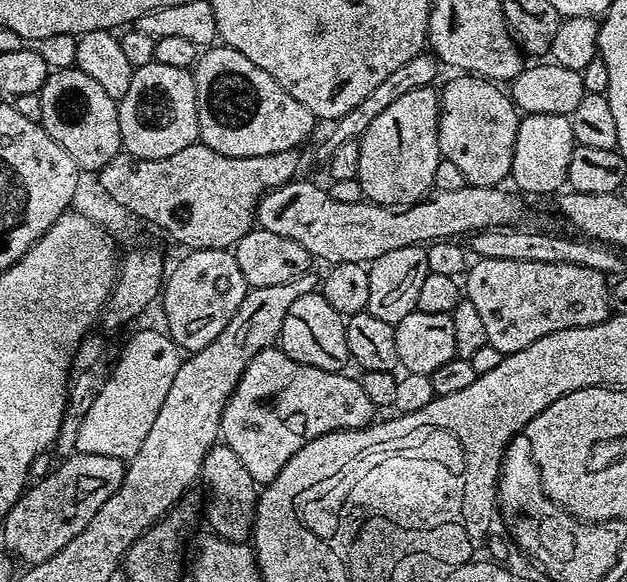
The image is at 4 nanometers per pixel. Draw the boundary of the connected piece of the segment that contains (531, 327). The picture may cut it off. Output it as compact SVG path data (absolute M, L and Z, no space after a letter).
M477 259L474 264L464 276L463 291L481 314L489 346L499 349L503 357L535 345L547 333L595 325L611 314L610 280L595 269L547 261Z

